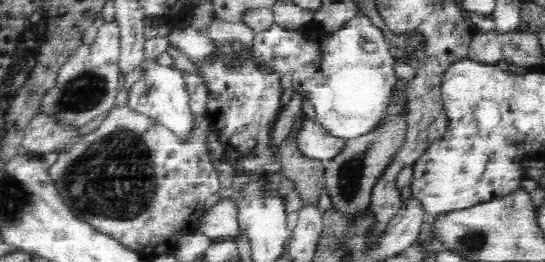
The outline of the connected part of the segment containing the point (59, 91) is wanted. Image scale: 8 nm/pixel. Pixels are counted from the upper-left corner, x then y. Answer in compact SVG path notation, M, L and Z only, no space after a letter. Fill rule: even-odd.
M115 20L110 23L106 22L106 24L99 27L94 43L91 43L89 46L83 44L77 47L62 64L57 75L57 84L42 96L37 115L45 115L45 117L53 119L53 123L59 129L71 127L72 129L80 130L80 127L84 127L90 121L94 121L94 119L102 117L104 113L108 113L115 106L117 96L118 75L120 75L118 65L120 50L121 43L117 23Z

